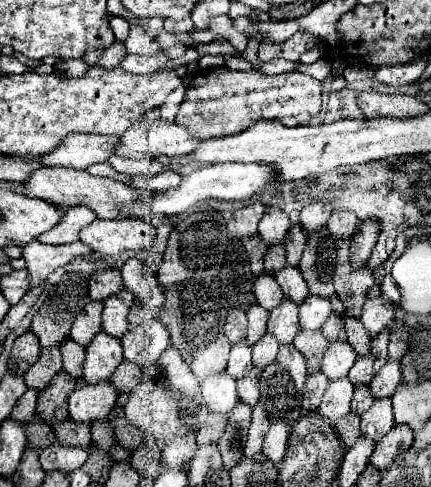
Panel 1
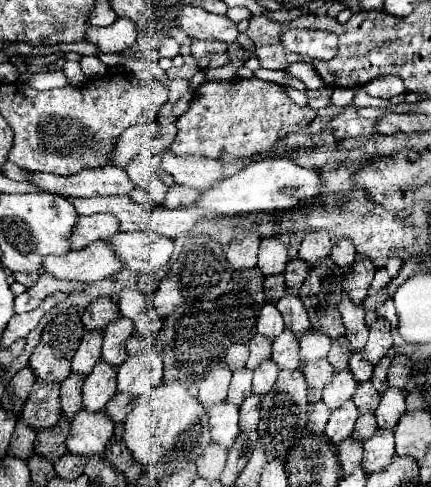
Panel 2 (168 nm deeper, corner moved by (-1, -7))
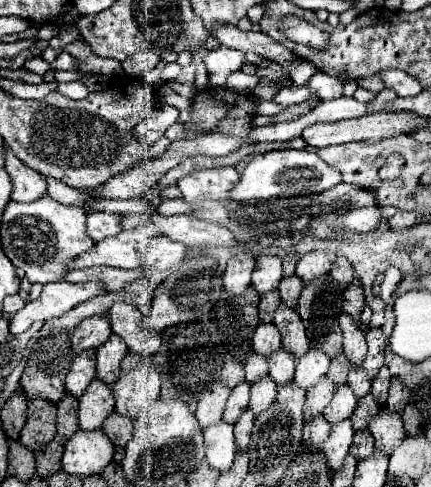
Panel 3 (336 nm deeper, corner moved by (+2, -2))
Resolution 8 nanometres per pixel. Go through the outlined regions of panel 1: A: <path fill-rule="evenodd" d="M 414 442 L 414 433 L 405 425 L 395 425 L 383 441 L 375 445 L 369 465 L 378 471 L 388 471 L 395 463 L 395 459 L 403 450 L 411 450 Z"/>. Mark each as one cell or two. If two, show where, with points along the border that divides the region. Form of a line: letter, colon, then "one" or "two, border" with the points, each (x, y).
A: one

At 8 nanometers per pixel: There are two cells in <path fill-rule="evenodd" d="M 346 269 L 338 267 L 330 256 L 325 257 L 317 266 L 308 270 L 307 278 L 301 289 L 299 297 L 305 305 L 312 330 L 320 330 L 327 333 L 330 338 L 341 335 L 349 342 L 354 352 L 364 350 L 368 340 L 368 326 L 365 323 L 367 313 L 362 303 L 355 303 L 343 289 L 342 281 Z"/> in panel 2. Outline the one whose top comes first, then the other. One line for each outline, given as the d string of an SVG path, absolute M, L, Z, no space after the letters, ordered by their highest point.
M330 256L325 257L317 266L308 270L298 293L305 305L312 330L327 333L330 338L345 333L338 309L342 294L345 293L342 285L345 271Z
M342 294L338 307L343 326L345 326L344 337L349 342L354 352L364 350L368 340L368 326L365 323L367 313L362 303L355 303L350 299L349 294Z

